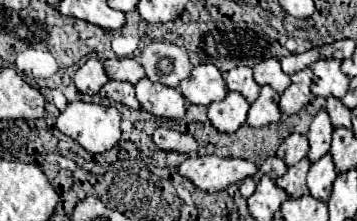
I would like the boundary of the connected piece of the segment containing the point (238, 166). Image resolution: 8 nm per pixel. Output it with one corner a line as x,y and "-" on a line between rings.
191,155
177,167
179,175
189,179
197,189
207,193
225,191
229,185
243,181
245,177
253,177
257,173
257,165
245,159
223,159
217,155

